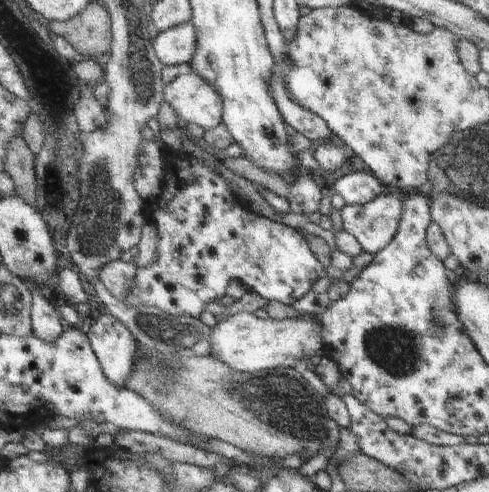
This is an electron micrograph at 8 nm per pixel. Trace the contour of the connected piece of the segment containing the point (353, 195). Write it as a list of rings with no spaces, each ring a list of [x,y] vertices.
[[[359,171],[335,180],[328,189],[341,194],[347,205],[364,205],[390,193],[389,186],[383,184],[377,176]]]

